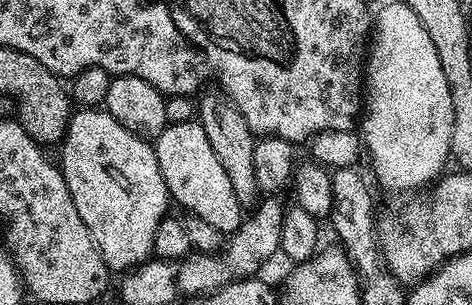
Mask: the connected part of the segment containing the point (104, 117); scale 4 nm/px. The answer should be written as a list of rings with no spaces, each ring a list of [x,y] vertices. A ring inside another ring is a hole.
[[[77,108],[70,113],[69,127],[64,138],[59,143],[61,149],[61,158],[59,157],[59,165],[63,180],[67,180],[67,188],[71,192],[71,200],[75,200],[75,209],[79,211],[83,224],[87,224],[87,228],[91,232],[91,236],[95,240],[95,244],[101,249],[101,255],[104,256],[106,264],[110,271],[128,272],[143,262],[150,261],[153,254],[153,245],[155,244],[155,236],[159,224],[170,213],[171,199],[169,197],[169,189],[163,180],[163,172],[159,172],[159,160],[157,159],[157,151],[146,139],[135,136],[131,132],[127,132],[127,128],[123,128],[123,124],[119,124],[119,120],[115,120],[115,116],[111,116],[109,111],[104,108]]]

